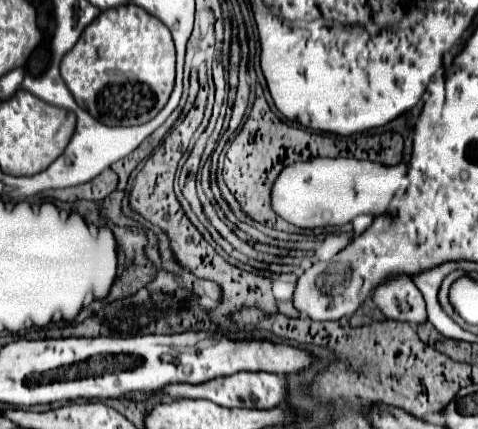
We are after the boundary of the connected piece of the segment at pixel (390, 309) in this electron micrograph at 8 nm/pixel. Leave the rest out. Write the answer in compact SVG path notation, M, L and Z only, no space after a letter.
M390 277L384 287L374 291L374 301L388 319L406 321L412 325L426 321L426 305L422 293L410 277Z

